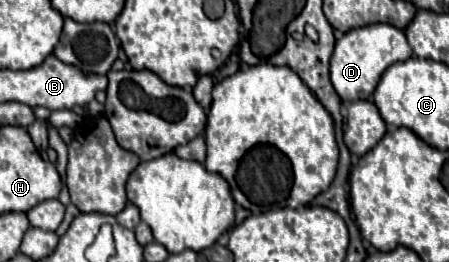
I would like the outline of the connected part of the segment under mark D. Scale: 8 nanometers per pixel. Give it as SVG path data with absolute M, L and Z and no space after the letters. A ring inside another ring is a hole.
M369 24L369 26L363 26L363 28L351 30L351 32L343 34L341 40L337 40L333 56L331 56L331 62L329 62L329 78L331 78L331 84L333 84L335 92L337 92L337 96L341 98L341 102L371 100L373 98L373 90L377 88L377 82L379 82L381 74L385 72L385 68L391 66L393 62L407 60L411 56L413 56L413 50L411 50L405 34L399 28L395 28L391 24Z

